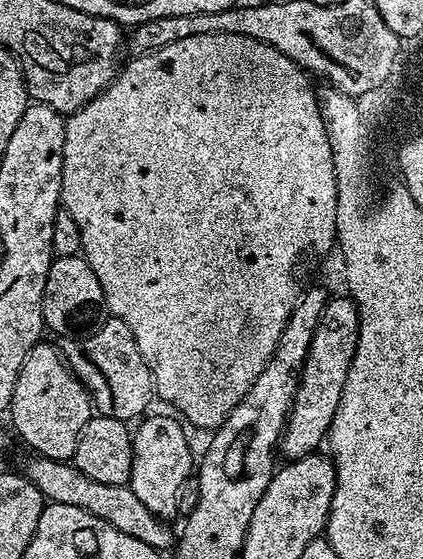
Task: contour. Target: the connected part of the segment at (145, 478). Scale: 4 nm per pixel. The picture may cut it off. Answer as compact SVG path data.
M174 415L150 416L142 421L144 424L139 429L134 429L131 438L133 466L129 487L141 502L141 506L145 506L145 510L149 510L161 520L171 522L179 516L177 494L181 486L185 486L185 482L193 476L191 444L183 433L184 425Z

